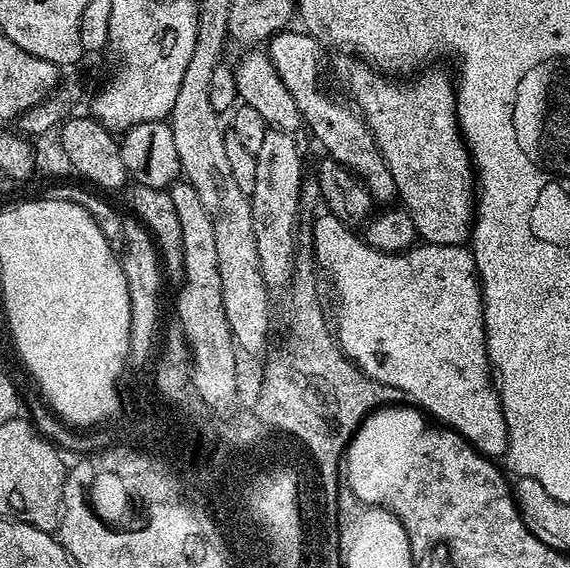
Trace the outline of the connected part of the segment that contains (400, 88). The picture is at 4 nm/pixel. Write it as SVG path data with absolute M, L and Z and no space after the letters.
M347 57L344 59L347 59L347 60L345 60L344 63L340 65L339 75L341 78L344 79L345 82L348 83L349 86L351 86L351 91L353 94L355 94L355 99L353 98L354 106L357 108L359 114L363 116L363 119L365 120L365 122L369 125L369 129L371 130L371 132L373 133L373 137L377 141L377 149L381 149L381 153L383 154L383 156L385 157L385 161L389 165L389 173L393 173L393 181L397 185L397 193L399 194L398 202L401 204L402 210L407 211L409 213L409 217L413 217L413 225L415 226L416 236L418 236L418 238L422 240L423 243L436 243L437 245L453 245L454 247L458 247L460 245L466 244L468 240L470 240L470 237L471 237L471 225L475 218L475 208L477 206L477 176L475 174L475 169L471 161L471 155L470 153L467 152L467 145L466 143L463 142L463 133L459 129L459 119L457 118L457 116L455 116L456 84L453 82L452 76L450 79L450 77L447 76L446 73L443 71L424 70L422 73L419 73L419 74L424 73L424 75L419 75L416 77L416 79L409 80L408 83L398 83L398 81L395 80L398 78L388 77L386 74L380 73L378 70L372 69L370 66L368 66L368 64L360 61L358 58Z

